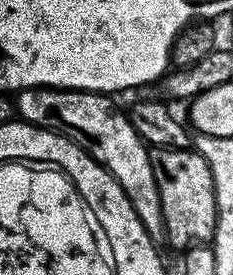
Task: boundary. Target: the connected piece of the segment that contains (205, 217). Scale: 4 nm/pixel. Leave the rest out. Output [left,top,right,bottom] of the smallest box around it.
[150,149,217,252]

